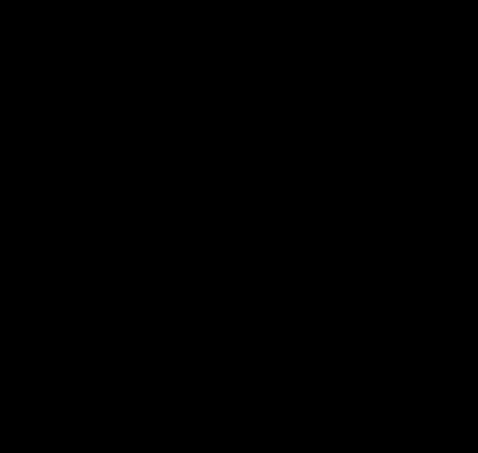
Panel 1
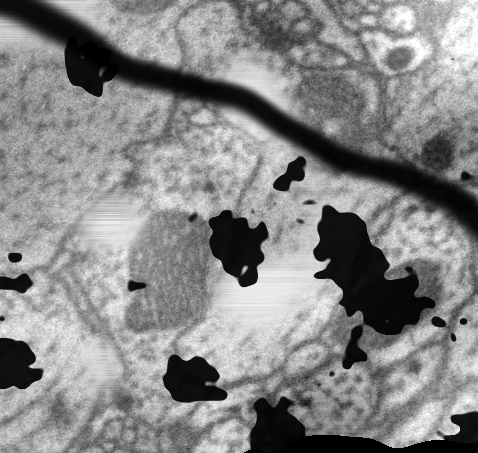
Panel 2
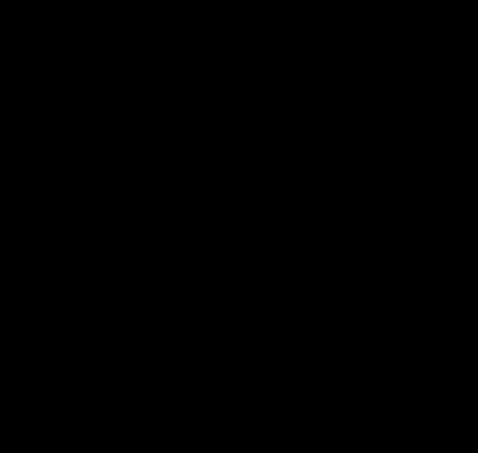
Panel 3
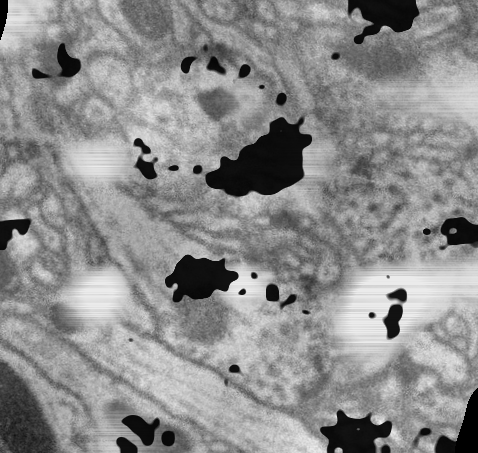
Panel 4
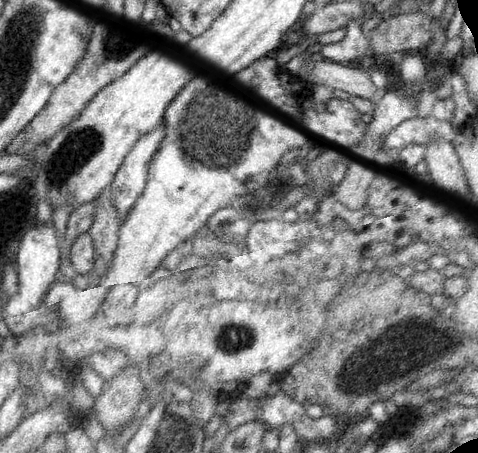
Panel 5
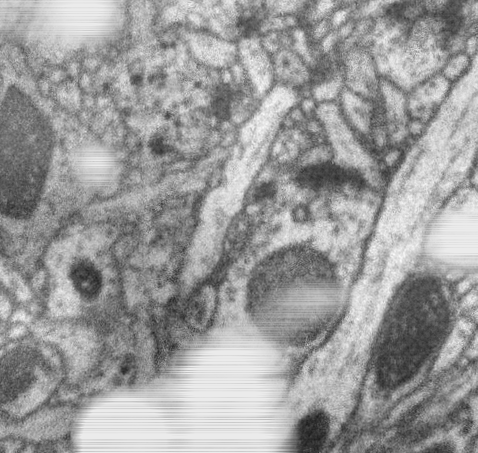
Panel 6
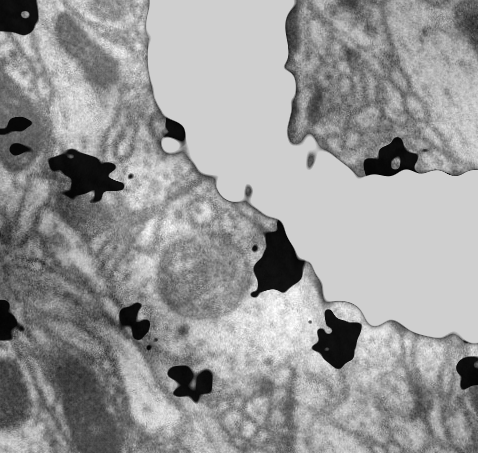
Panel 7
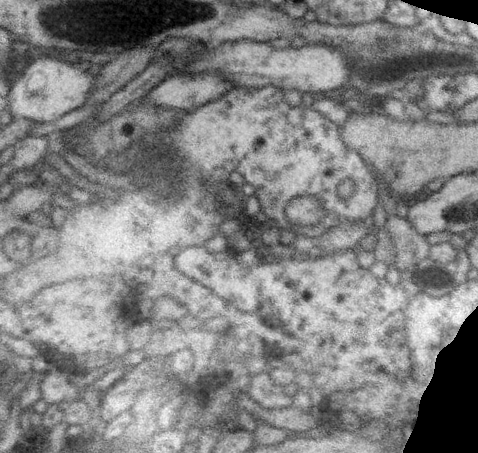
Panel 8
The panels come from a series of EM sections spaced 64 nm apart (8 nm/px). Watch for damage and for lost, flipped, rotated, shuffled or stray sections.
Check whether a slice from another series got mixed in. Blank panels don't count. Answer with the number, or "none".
2

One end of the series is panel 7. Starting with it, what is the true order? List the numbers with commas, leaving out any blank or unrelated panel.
7, 8, 4, 5, 6

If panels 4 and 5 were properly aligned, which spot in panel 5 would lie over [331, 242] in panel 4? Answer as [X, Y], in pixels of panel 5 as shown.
[353, 178]

